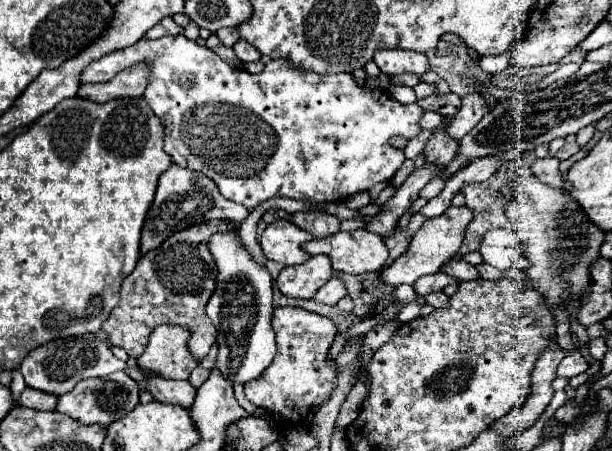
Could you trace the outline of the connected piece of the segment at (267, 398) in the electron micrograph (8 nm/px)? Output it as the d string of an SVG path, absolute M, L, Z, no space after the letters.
M287 306L275 308L273 330L277 336L277 356L263 372L261 380L253 380L253 384L245 386L245 396L253 404L271 410L271 414L277 414L279 426L309 426L311 430L315 426L317 410L331 398L331 392L337 386L339 368L335 360L329 358L329 348L339 334L337 324L331 318Z

